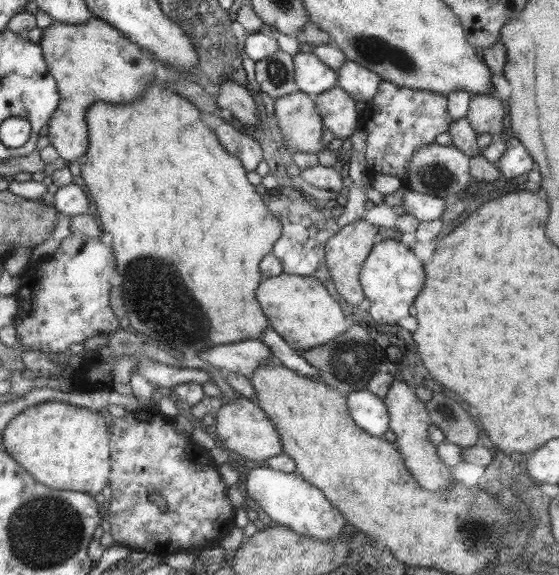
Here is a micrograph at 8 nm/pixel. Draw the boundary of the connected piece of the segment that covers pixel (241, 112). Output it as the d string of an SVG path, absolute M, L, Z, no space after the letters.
M225 78L219 80L219 93L215 100L217 109L227 109L233 118L241 125L257 125L257 105L253 103L249 91L245 91L241 85L227 83Z

